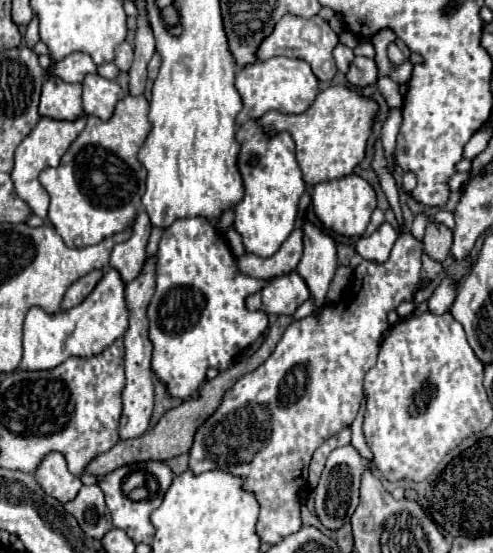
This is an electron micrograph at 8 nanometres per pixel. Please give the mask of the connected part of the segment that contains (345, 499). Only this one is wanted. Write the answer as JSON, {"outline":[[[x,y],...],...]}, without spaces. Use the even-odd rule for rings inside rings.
{"outline":[[[353,445],[337,447],[331,451],[331,455],[325,463],[325,469],[321,473],[319,485],[315,487],[315,493],[313,493],[315,513],[325,529],[337,531],[343,527],[345,521],[351,519],[351,515],[359,503],[359,485],[361,485],[361,473],[365,467],[367,467],[367,461],[359,455],[357,449],[353,449]]]}

